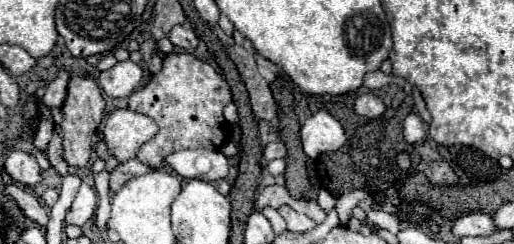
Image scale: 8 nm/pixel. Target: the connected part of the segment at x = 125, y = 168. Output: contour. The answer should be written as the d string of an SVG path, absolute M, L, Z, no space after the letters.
M130 159L130 161L120 163L120 165L110 173L110 191L116 193L130 177L142 175L142 173L146 173L146 171L150 171L150 167L144 165L144 163L140 163L138 159Z

